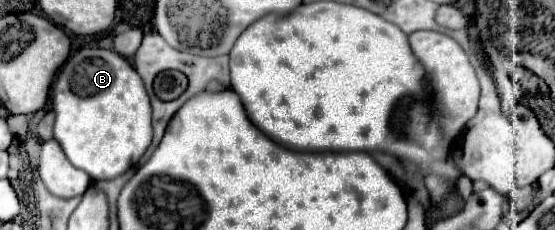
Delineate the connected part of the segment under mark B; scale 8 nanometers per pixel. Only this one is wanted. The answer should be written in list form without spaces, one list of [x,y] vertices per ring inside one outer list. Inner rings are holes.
[[[83,48],[71,56],[59,70],[51,88],[51,106],[55,112],[55,140],[59,140],[71,164],[87,172],[95,182],[113,180],[125,174],[145,154],[153,140],[151,102],[141,76],[117,52],[101,48]]]

